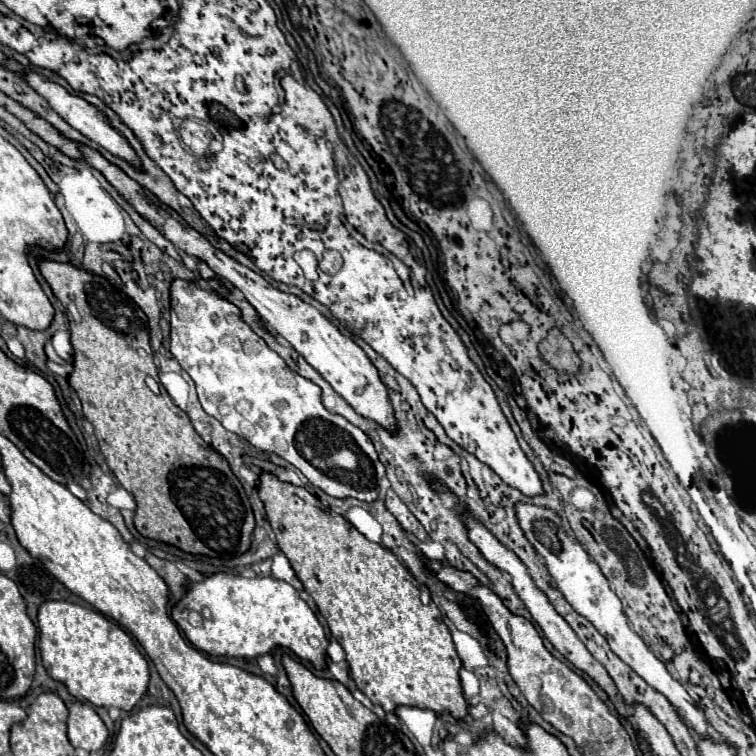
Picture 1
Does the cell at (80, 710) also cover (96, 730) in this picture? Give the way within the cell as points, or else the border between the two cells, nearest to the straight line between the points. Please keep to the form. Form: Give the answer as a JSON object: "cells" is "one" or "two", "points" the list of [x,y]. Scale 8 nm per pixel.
{"cells":"one","points":[[90,719]]}

